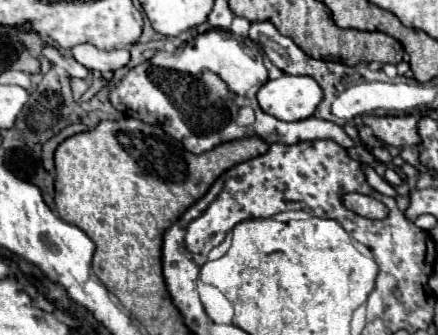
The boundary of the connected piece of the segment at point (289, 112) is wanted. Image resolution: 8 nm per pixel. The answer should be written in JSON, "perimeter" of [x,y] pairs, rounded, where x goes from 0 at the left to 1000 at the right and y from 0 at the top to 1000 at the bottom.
{"perimeter":[[[644,221],[630,239],[612,239],[589,275],[594,322],[653,364],[699,358],[717,346],[735,299],[735,269],[708,227]]]}

